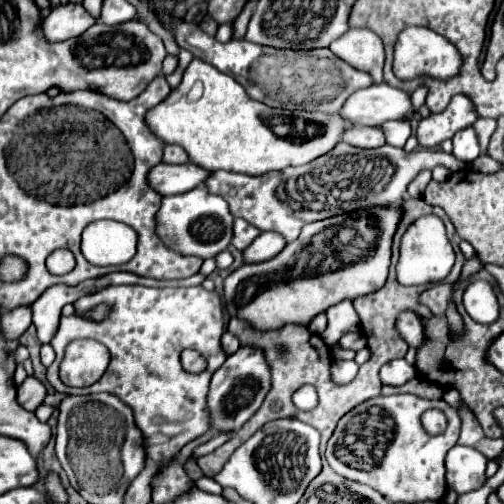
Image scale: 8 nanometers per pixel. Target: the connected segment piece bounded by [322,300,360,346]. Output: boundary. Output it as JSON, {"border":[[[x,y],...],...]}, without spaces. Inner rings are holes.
{"border":[[[342,300],[328,310],[328,328],[322,332],[322,340],[330,346],[340,340],[342,334],[360,330],[358,314],[352,308],[350,300]]]}

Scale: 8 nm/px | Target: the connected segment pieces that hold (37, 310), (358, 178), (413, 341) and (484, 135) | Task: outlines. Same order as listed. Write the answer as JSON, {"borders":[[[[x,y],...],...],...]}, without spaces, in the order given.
{"borders":[[[[86,280],[78,286],[64,286],[64,284],[56,284],[52,288],[48,288],[46,292],[40,294],[40,298],[36,298],[30,304],[32,310],[32,322],[38,330],[38,340],[42,344],[48,344],[56,330],[58,330],[58,322],[60,322],[60,314],[62,314],[62,306],[76,302],[80,296],[84,294],[92,294],[98,290],[100,280]]],[[[338,142],[334,150],[306,166],[288,166],[282,172],[270,172],[262,176],[216,170],[208,174],[202,186],[206,186],[210,194],[226,198],[230,214],[234,214],[234,218],[242,218],[252,226],[258,226],[260,232],[278,230],[278,234],[282,234],[286,242],[292,242],[308,222],[348,214],[360,208],[386,208],[398,204],[404,198],[408,184],[422,170],[434,170],[436,166],[458,172],[466,168],[466,162],[460,162],[458,158],[454,158],[454,154],[446,154],[442,150],[404,152],[402,148],[394,148],[388,144],[374,150],[362,150],[346,142]]],[[[406,310],[402,314],[398,314],[396,318],[396,330],[398,334],[402,336],[402,340],[412,346],[412,348],[420,348],[428,342],[428,336],[426,336],[426,326],[422,322],[422,316],[414,310]]],[[[478,118],[478,120],[474,122],[474,128],[476,128],[478,140],[480,140],[480,146],[482,146],[482,154],[484,154],[486,148],[488,148],[490,136],[492,136],[492,132],[496,130],[496,122],[494,122],[494,120],[488,120],[488,118]]]]}

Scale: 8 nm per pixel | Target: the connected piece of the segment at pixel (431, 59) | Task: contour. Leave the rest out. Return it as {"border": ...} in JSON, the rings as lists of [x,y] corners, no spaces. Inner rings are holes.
{"border":[[[410,26],[398,34],[398,42],[394,46],[394,74],[402,80],[418,78],[426,74],[428,78],[454,78],[462,68],[462,58],[458,50],[454,50],[452,42],[446,42],[440,34],[434,34],[430,28]]]}

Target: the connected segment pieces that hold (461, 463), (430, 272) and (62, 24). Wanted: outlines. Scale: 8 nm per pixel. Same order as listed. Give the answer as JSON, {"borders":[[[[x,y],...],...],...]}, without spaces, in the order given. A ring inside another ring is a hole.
{"borders":[[[[454,446],[446,454],[446,482],[458,494],[478,490],[486,480],[486,458],[470,446]]],[[[420,216],[406,228],[406,232],[400,240],[400,258],[398,258],[398,266],[396,266],[398,282],[402,282],[402,284],[442,282],[453,266],[454,250],[446,238],[446,228],[438,216]],[[434,270],[438,270],[438,274],[434,274]]],[[[60,4],[44,18],[42,30],[48,42],[58,42],[86,32],[92,24],[96,24],[96,20],[84,10],[82,4]]]]}

